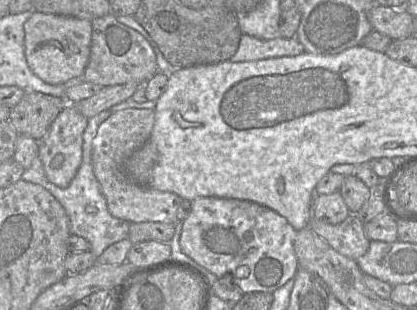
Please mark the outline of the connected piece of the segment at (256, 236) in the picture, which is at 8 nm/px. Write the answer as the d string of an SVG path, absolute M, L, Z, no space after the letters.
M198 197L192 201L191 213L183 221L180 244L184 254L218 278L232 276L244 294L273 293L290 279L294 279L298 271L294 252L296 233L286 218L257 203L238 199Z

